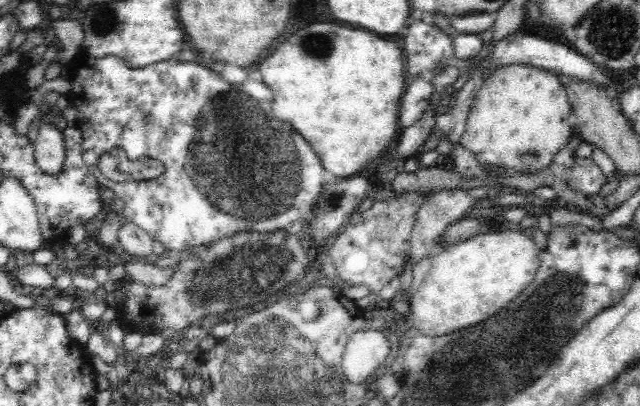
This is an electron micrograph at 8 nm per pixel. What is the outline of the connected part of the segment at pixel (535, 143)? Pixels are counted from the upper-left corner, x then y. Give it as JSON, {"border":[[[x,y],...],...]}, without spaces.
{"border":[[[510,63],[489,71],[474,97],[461,145],[476,154],[483,167],[513,167],[534,172],[547,167],[561,147],[570,143],[573,113],[561,76],[543,67]]]}

